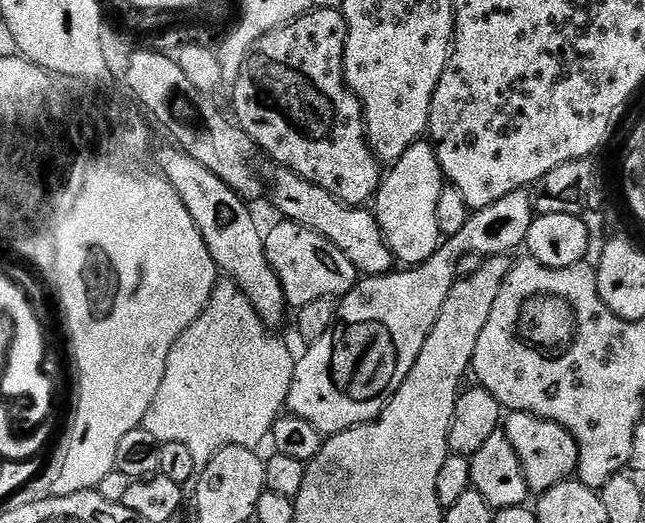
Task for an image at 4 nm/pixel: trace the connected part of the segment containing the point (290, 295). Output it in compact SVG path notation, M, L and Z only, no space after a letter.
M279 222L263 233L265 256L269 259L278 278L287 303L293 309L300 309L310 302L343 298L358 279L356 267L322 234L311 232L291 222Z

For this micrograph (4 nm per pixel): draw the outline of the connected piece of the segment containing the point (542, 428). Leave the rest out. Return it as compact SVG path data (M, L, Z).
M508 412L503 417L502 430L510 438L510 444L518 454L518 462L522 462L529 493L546 493L563 480L571 480L577 475L580 466L578 442L570 430L532 412Z

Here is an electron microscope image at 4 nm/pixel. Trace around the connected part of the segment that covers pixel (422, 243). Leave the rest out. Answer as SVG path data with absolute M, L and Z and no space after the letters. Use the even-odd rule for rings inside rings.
M421 138L387 169L381 179L373 211L379 228L393 257L407 267L416 267L432 257L442 243L438 230L438 199L446 187L444 171L436 150L427 139ZM375 205L375 206L374 206Z

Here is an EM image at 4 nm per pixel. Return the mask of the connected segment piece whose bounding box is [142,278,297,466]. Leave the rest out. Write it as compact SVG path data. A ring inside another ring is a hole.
M231 278L217 279L216 289L212 291L210 302L204 307L204 313L182 333L176 345L170 350L170 358L166 362L166 374L162 378L162 386L158 386L158 394L154 394L154 402L150 402L150 410L146 410L142 426L146 430L150 430L150 434L154 434L154 438L158 438L161 444L179 442L182 446L187 446L190 449L190 455L194 457L194 462L198 466L208 464L210 458L214 458L214 454L218 454L218 450L222 450L226 446L255 449L260 446L256 444L262 443L263 440L265 443L269 439L274 422L280 419L285 411L290 386L294 382L296 362L297 357L292 356L291 350L264 324L262 318L255 312L254 306L249 302L246 293L239 288L235 281Z

